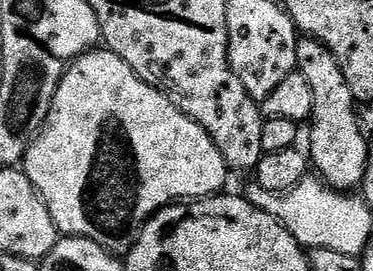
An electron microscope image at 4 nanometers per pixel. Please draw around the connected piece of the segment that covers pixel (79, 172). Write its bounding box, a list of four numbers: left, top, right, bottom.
[23,47,231,255]

